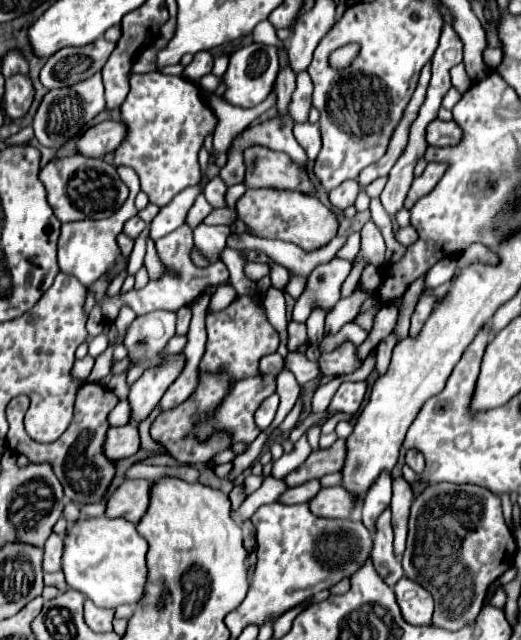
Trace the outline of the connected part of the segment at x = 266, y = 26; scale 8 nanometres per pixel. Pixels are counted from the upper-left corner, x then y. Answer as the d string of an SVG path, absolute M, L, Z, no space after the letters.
M262 21L262 23L254 29L252 37L254 37L254 43L274 45L274 47L278 47L278 49L284 49L284 47L286 47L284 41L280 41L280 39L276 37L276 29L272 27L272 23L266 23L266 21Z

